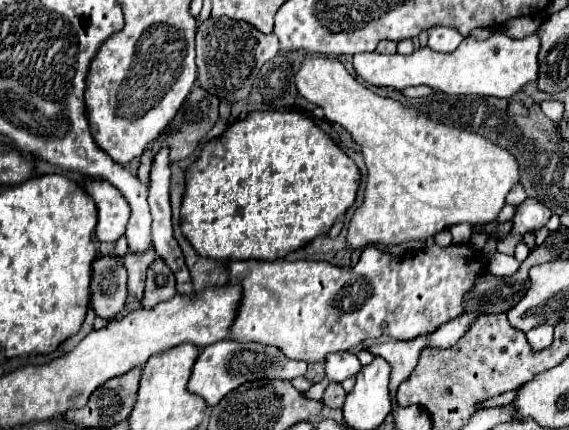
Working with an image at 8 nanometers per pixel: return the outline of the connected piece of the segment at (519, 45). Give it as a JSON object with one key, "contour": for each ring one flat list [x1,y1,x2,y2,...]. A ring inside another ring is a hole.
{"contour":[[496,32,488,40,464,38,464,42,450,54,434,52,428,46,414,50,408,56,399,53,387,55,376,52,362,52,354,56,354,70,364,82,374,86,390,86,396,90,408,86,432,86,444,94,476,94,476,96,496,96,510,98,524,84,538,78,538,48,540,40,536,34,522,40,508,38]]}

